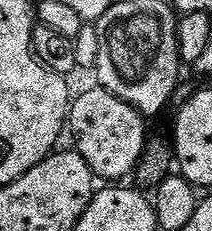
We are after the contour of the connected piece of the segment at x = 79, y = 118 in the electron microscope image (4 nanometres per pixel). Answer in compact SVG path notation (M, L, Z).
M92 88L72 98L67 125L77 132L76 152L87 159L94 178L101 180L102 177L105 180L102 182L117 183L120 177L128 173L130 176L136 170L137 160L145 149L147 121L135 107L123 103L123 99L111 95L106 89Z

